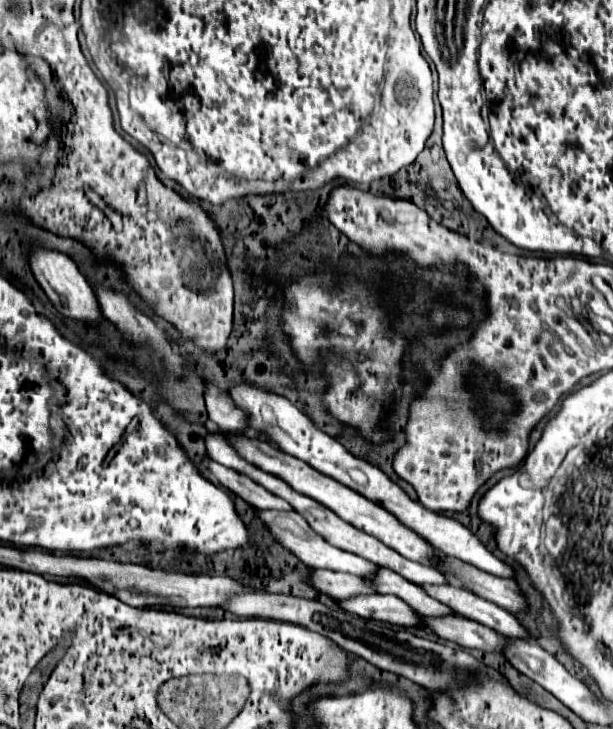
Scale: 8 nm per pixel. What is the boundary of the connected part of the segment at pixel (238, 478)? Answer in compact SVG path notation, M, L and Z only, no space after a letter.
M203 458L203 466L219 480L221 486L225 486L229 492L237 494L239 498L243 498L247 504L255 506L255 508L271 508L271 510L293 510L285 500L273 496L271 492L267 492L263 486L255 484L251 478L231 470L231 468L225 468L209 458Z

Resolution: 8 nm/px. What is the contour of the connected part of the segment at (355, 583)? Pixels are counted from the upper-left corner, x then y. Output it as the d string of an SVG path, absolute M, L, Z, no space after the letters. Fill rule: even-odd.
M311 568L311 582L315 582L315 590L337 600L355 594L375 594L375 590L363 578L355 578L355 574Z

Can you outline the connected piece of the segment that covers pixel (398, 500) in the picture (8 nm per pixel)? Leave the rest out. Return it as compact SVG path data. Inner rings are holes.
M239 384L239 386L231 388L229 394L231 394L231 398L235 398L237 406L243 406L243 410L247 410L247 414L251 414L251 426L255 426L255 430L267 430L267 438L271 438L271 442L275 446L279 446L279 450L307 462L309 466L313 466L321 474L327 474L327 476L335 478L337 482L343 482L345 486L351 486L351 490L359 490L359 494L363 494L365 498L381 502L381 506L391 510L391 514L395 514L395 518L399 518L399 522L403 522L409 530L415 530L415 534L419 534L421 538L427 538L427 542L431 542L431 546L435 546L435 550L439 550L447 556L455 556L467 564L477 566L479 570L485 570L485 572L501 576L501 578L515 576L513 568L509 564L501 562L499 558L495 558L469 528L465 528L461 522L457 522L453 518L447 518L447 516L441 516L437 512L423 508L419 502L413 502L379 468L371 466L369 462L365 462L361 458L355 458L335 438L331 438L329 434L315 428L315 424L297 406L293 406L287 398L277 396L273 392L253 388L249 384Z

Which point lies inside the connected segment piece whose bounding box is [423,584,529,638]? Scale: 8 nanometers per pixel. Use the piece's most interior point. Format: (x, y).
(466, 603)

